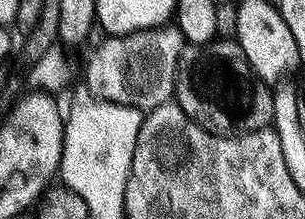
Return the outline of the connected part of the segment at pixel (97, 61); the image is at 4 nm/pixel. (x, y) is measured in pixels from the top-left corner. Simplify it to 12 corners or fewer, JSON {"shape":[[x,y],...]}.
{"shape":[[175,24],[108,36],[89,56],[95,98],[147,112],[175,95]]}

